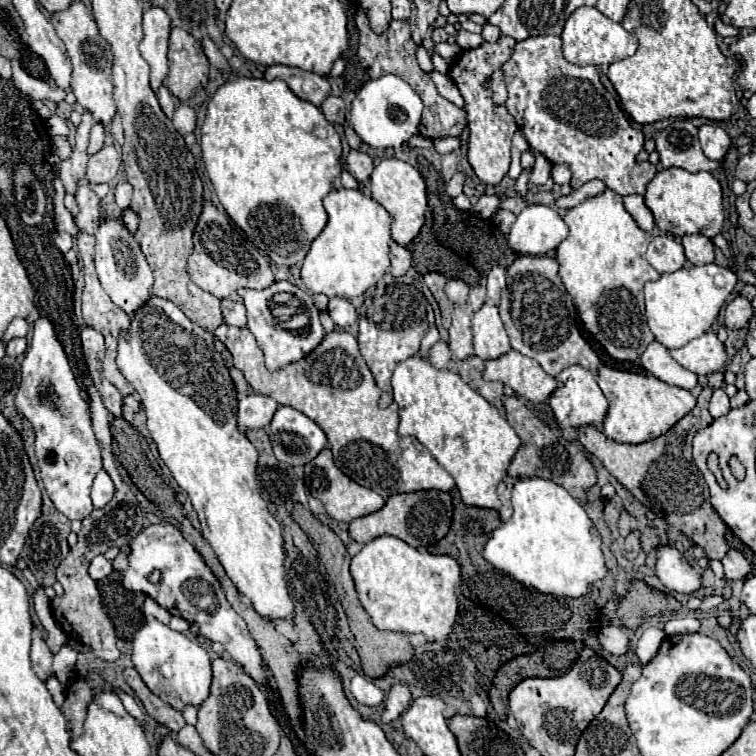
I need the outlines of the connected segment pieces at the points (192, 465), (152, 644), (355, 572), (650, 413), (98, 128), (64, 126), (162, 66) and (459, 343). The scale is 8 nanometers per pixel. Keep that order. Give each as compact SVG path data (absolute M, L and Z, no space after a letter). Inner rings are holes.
M150 296L150 300L132 314L130 330L120 332L116 362L124 378L136 388L148 416L148 432L158 446L160 458L170 468L178 486L190 496L200 516L202 536L224 566L228 578L262 618L286 618L292 614L294 606L286 592L282 568L286 554L282 552L280 524L270 516L256 488L258 450L236 426L236 388L220 352L214 348L214 334L192 324L174 302Z
M156 618L146 620L132 638L132 662L146 686L166 704L182 710L186 704L200 706L210 692L212 670L208 652L186 634L176 632Z
M380 536L362 546L362 550L351 559L350 572L354 580L358 598L372 618L378 630L396 630L404 634L424 634L428 640L442 642L452 632L458 617L458 598L454 594L461 577L458 562L452 556L438 556L425 547L412 548L404 540L394 536Z
M602 366L598 372L598 386L610 402L602 432L610 440L622 444L642 444L662 436L696 406L696 398L692 396L692 392L670 386L652 374L636 374Z
M96 122L94 128L92 128L92 132L90 132L90 148L88 148L88 154L98 152L104 146L104 140L106 140L106 128L100 122Z
M52 114L48 120L48 134L50 136L62 136L68 138L70 136L70 128L68 128L68 120L64 120L58 114Z
M158 6L144 10L144 38L140 42L142 58L150 66L150 86L158 90L168 72L168 38L170 38L170 16Z
M456 308L452 314L452 326L450 326L450 340L448 346L452 350L454 360L470 358L472 352L472 324L470 324L470 312L466 308Z

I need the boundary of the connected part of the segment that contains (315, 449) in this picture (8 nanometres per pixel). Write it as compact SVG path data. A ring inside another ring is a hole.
M280 406L270 424L274 456L290 466L304 466L314 460L328 444L324 430L306 414Z

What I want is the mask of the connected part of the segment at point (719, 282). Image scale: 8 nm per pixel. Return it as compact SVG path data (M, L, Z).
M718 264L686 266L672 274L662 274L654 282L648 282L644 286L646 320L654 338L672 350L708 332L736 282L736 274Z

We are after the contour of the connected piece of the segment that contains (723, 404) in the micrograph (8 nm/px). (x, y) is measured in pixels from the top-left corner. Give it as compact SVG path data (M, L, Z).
M722 388L714 390L714 394L712 394L712 398L710 398L710 406L708 406L710 416L712 416L712 418L720 418L720 416L728 414L730 408L732 408L732 406L730 406L730 400L728 400L726 392L724 392Z

